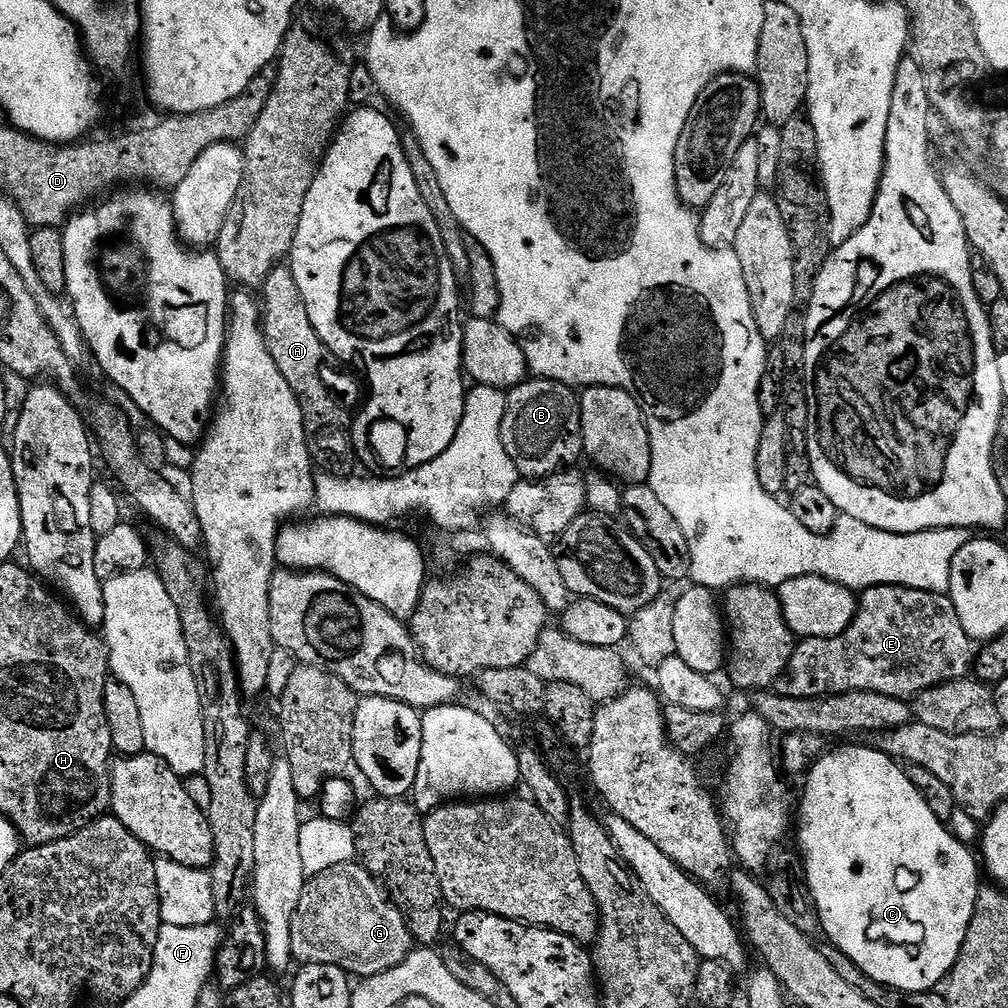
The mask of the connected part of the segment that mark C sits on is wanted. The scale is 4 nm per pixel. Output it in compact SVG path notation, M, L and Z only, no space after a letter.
M879 747L872 748L836 748L828 752L820 761L807 769L808 781L804 784L804 797L798 800L798 816L800 812L800 849L804 873L808 875L808 889L816 903L820 921L824 927L824 936L846 958L854 962L854 966L862 969L874 982L885 984L887 988L897 988L903 992L930 992L943 976L951 972L958 954L962 950L962 942L966 938L966 930L970 926L970 918L974 914L976 899L982 887L981 869L978 860L972 857L973 849L963 844L952 835L951 827L945 821L934 818L930 806L926 806L926 798L916 794L907 771L893 761L892 757L881 752Z

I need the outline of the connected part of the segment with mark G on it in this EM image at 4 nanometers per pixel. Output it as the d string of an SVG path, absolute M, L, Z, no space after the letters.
M358 862L330 866L330 870L322 870L322 874L307 877L304 889L302 890L302 898L298 898L298 910L294 910L294 918L292 919L292 925L290 926L290 946L292 947L293 961L299 962L301 965L329 964L330 966L338 966L352 978L377 976L386 970L397 968L399 964L414 951L412 931L408 929L408 923L404 921L403 914L396 909L396 906L392 903L391 899L386 898L386 893L380 881L371 876Z

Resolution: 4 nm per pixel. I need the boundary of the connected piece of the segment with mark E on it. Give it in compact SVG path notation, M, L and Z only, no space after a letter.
M880 584L877 588L866 588L859 593L856 617L844 633L838 634L837 637L801 639L790 658L787 670L777 678L774 690L786 698L818 698L819 696L833 696L834 694L846 694L847 692L873 692L874 694L886 694L890 698L911 701L922 690L930 690L934 686L945 684L951 680L965 679L973 671L973 668L974 641L966 634L966 630L962 630L962 621L958 619L958 610L954 606L951 596L943 592L903 588L900 584Z

